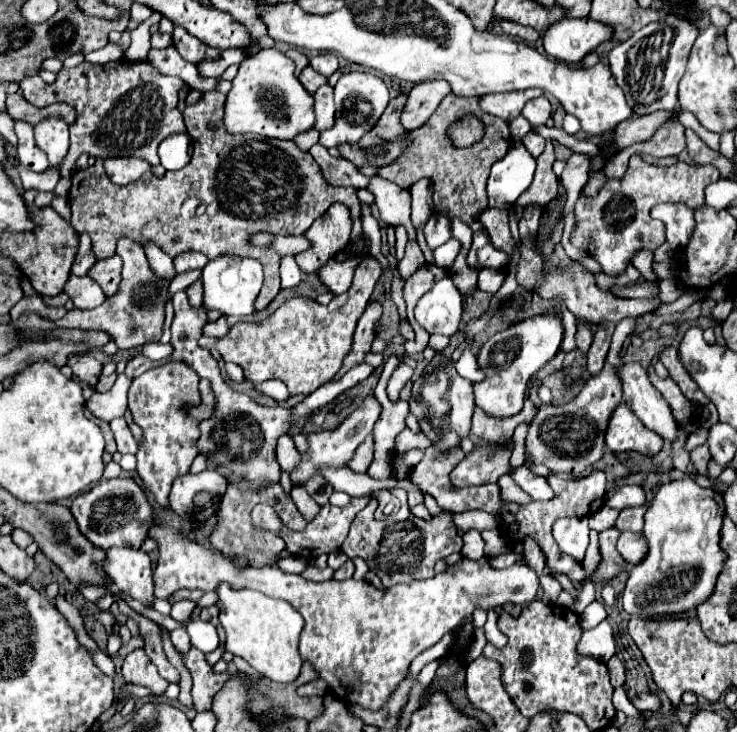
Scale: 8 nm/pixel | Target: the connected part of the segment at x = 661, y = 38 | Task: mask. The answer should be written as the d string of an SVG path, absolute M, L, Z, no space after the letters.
M668 14L662 16L658 22L640 28L632 38L612 48L612 52L608 54L608 64L618 86L624 90L628 106L634 110L634 114L644 116L656 110L676 108L678 82L684 74L690 48L698 34L700 30L692 22Z

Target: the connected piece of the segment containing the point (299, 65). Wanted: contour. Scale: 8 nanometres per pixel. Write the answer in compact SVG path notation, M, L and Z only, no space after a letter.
M290 48L288 52L286 52L286 56L288 58L292 58L294 60L294 64L296 64L296 76L300 74L300 70L308 64L308 58L306 58L306 54L304 52L300 52L300 50L294 50L294 48Z

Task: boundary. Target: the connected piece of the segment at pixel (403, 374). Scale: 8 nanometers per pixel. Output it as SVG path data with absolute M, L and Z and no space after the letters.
M398 364L398 368L392 372L392 376L390 376L390 382L388 382L388 396L392 398L392 400L396 400L398 398L398 394L400 394L400 390L402 390L402 386L412 378L412 374L414 374L414 370L412 368L408 368L406 364Z

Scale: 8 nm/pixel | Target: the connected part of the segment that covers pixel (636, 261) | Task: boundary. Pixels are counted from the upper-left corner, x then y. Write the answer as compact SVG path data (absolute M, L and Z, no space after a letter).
M638 252L632 258L632 264L638 268L644 279L650 283L659 281L656 274L653 272L653 253L652 252Z

